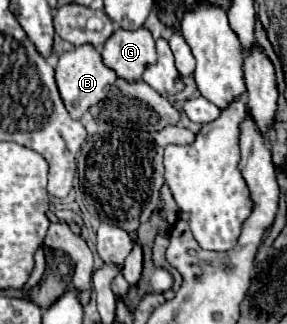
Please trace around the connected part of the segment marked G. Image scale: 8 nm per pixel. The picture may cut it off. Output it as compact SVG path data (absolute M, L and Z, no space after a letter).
M144 27L136 31L114 31L104 43L102 61L120 79L128 83L142 81L144 69L156 63L156 49L150 31Z

